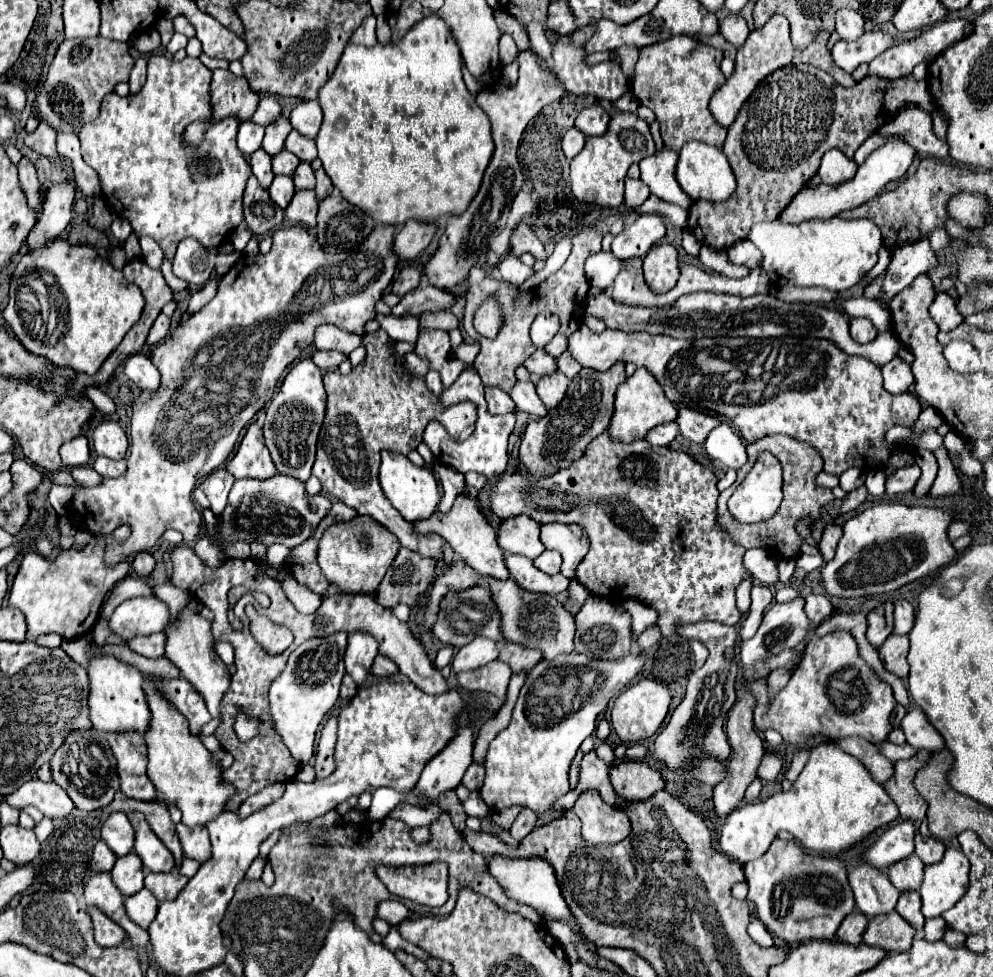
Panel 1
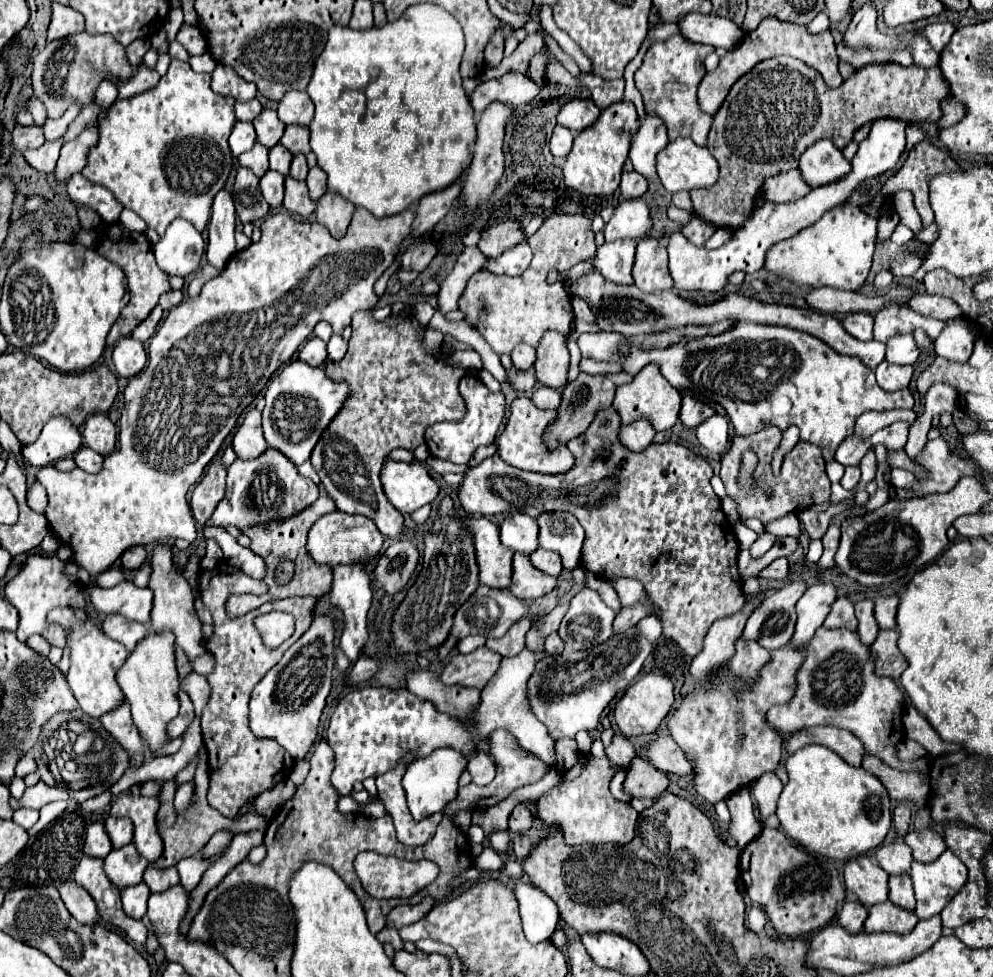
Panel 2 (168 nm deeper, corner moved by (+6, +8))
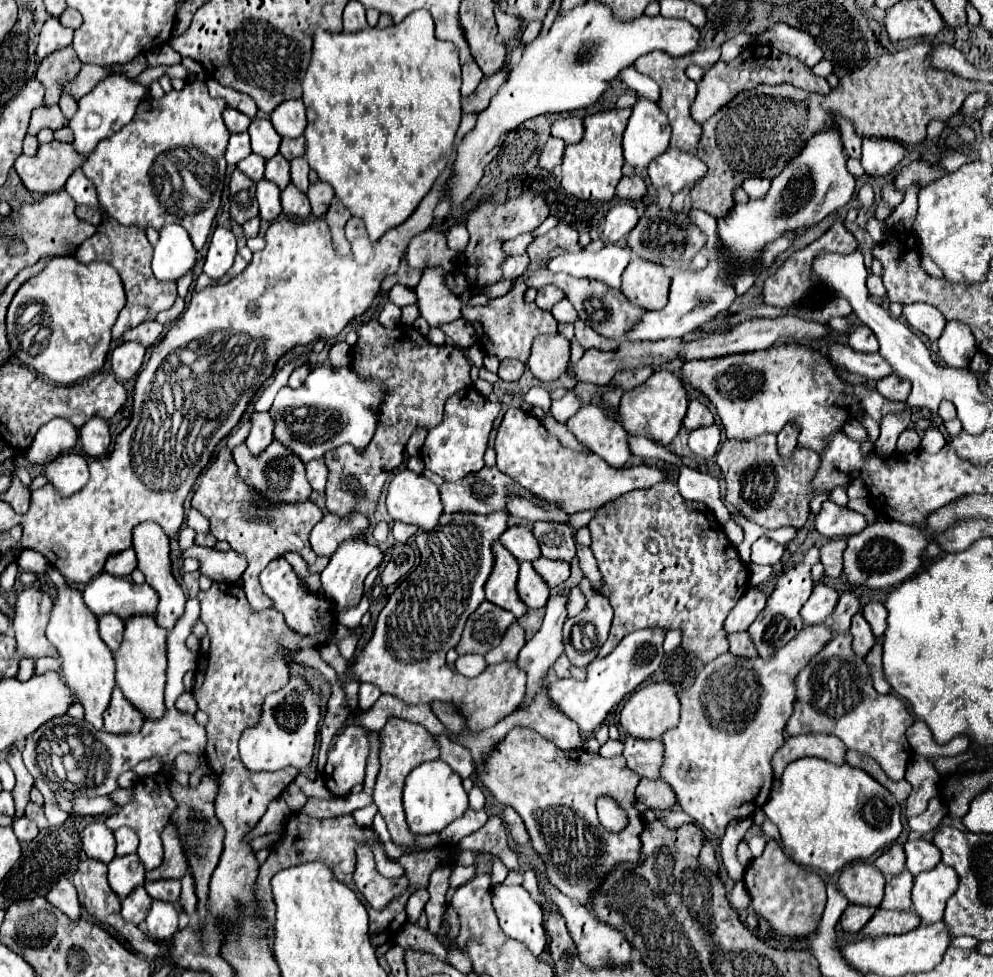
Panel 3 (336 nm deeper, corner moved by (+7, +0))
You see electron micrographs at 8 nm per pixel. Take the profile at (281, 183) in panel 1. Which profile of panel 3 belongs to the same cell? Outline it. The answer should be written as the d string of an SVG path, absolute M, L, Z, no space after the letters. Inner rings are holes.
M261 180L257 184L257 202L259 202L259 216L261 216L261 220L273 222L281 214L279 194L281 194L279 186L269 182L269 180Z

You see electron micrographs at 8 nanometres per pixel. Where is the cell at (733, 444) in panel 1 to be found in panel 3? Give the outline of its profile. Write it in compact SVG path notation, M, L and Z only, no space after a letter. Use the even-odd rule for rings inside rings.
M717 424L707 426L707 428L697 428L689 436L689 448L707 460L717 454L719 442L721 442L721 430Z

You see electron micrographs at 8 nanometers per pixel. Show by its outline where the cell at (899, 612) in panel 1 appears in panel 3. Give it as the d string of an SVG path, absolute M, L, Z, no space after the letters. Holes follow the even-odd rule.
M869 602L867 606L863 606L863 616L869 622L875 638L879 640L887 630L887 608L881 602Z

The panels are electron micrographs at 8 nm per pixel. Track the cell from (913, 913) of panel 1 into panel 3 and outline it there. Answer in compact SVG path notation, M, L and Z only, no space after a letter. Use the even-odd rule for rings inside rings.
M909 870L893 876L885 884L885 898L881 902L881 908L911 910L911 888L913 888L913 874Z

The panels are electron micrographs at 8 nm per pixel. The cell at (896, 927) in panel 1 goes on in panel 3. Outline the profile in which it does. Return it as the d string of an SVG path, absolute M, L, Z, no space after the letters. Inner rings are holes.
M877 910L873 918L865 924L865 936L885 936L885 934L905 934L919 926L919 916L915 912L893 912L893 910Z

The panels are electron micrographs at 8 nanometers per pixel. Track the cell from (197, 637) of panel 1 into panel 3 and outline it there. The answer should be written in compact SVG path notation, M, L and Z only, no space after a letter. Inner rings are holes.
M141 522L135 530L133 530L133 548L137 552L139 558L139 570L145 574L145 582L159 594L159 606L157 606L157 614L155 620L159 626L173 630L177 618L181 618L181 614L185 612L185 592L181 590L181 586L177 584L177 580L171 574L171 558L169 558L169 538L165 536L165 532L161 530L159 524L155 522Z

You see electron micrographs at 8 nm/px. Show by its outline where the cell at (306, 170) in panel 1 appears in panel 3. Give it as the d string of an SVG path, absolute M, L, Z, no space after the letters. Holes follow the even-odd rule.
M295 158L295 160L291 160L291 182L293 182L301 192L307 192L307 186L309 186L307 174L309 174L309 164L307 164L305 158Z

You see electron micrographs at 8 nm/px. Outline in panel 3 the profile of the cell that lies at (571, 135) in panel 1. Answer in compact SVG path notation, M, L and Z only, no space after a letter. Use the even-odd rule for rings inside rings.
M549 138L541 152L539 166L545 170L553 170L555 166L559 166L563 162L563 152L565 152L565 142L559 138Z

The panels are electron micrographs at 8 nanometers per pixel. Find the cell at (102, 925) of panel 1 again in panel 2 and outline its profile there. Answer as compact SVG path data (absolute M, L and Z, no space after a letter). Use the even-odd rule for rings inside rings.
M68 880L62 886L58 886L58 892L60 892L60 898L66 904L68 912L80 924L96 924L100 920L92 896L80 884L76 884L74 880Z

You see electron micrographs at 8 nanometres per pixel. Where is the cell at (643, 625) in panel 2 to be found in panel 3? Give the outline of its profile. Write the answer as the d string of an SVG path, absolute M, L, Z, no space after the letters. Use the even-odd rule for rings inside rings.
M680 630L668 631L663 643L663 649L666 655L672 654L674 650L680 645L680 643L681 643L681 631Z

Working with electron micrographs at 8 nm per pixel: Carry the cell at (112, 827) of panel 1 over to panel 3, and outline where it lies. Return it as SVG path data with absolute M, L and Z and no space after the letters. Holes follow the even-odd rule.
M123 826L123 828L115 830L115 832L113 832L113 836L115 836L115 840L117 840L117 856L133 854L133 852L137 850L139 840L137 840L137 834L135 834L131 828Z

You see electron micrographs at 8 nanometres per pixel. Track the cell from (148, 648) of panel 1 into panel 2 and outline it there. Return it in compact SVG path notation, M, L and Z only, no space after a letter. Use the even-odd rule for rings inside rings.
M110 614L104 618L102 622L102 630L106 636L110 636L112 640L124 644L128 648L128 652L134 650L134 646L144 638L146 628L140 622L134 620L126 620L124 616L118 614Z

